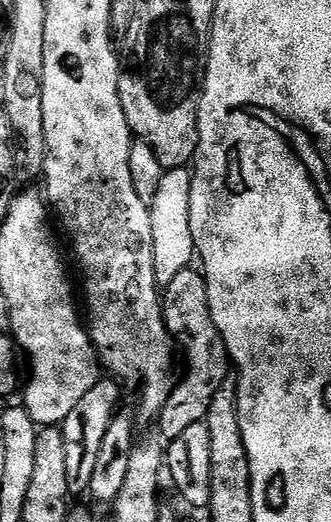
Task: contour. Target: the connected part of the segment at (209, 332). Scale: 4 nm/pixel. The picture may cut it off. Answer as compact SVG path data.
M187 268L176 273L172 282L164 288L162 315L175 343L190 342L186 346L187 370L183 374L181 371L180 377L175 381L174 390L168 396L156 422L156 425L162 429L161 437L169 440L180 436L180 432L186 431L191 424L206 421L206 413L216 392L222 389L227 381L228 362L220 349L222 337L212 320L212 312L208 304L208 284L201 269Z

